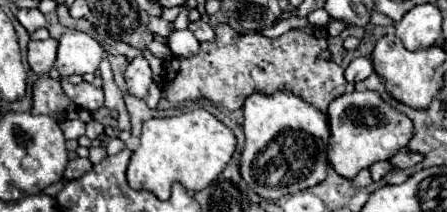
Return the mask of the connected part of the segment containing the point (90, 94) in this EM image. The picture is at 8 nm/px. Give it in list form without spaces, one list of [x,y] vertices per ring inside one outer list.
[[[65,77],[59,79],[61,89],[65,91],[65,95],[81,109],[87,109],[89,113],[97,111],[99,107],[103,107],[103,89],[91,85],[91,83],[79,83],[79,85],[71,85]]]

